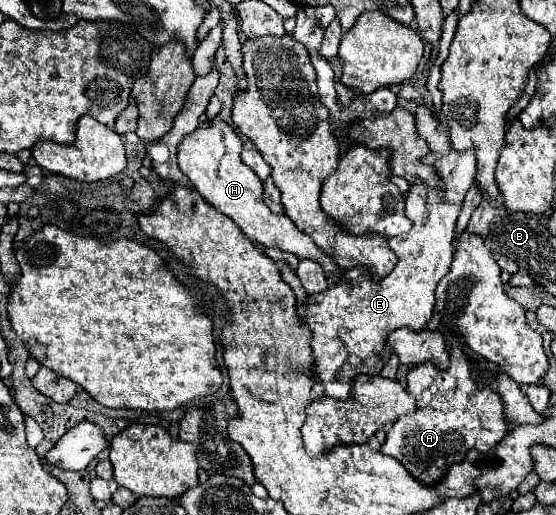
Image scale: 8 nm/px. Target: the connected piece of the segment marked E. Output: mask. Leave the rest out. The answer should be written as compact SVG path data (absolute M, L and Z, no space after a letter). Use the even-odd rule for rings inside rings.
M452 150L452 154L428 154L424 164L434 166L436 174L440 176L442 190L436 190L426 182L414 182L404 194L406 214L412 220L412 228L410 232L388 240L390 250L398 258L394 270L388 276L374 280L366 266L356 266L344 274L348 282L342 280L320 294L308 296L306 300L308 312L302 316L302 322L306 322L312 330L314 372L330 398L350 398L348 394L352 392L354 378L358 374L380 374L390 356L384 342L392 330L404 326L422 330L432 318L434 290L440 278L448 274L452 264L456 220L464 196L474 184L476 158L472 152L460 154Z

